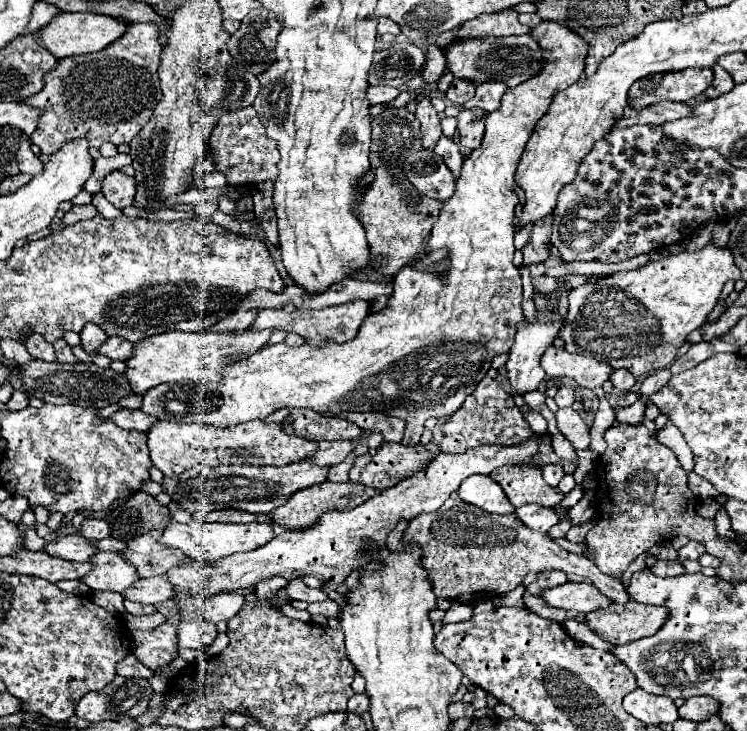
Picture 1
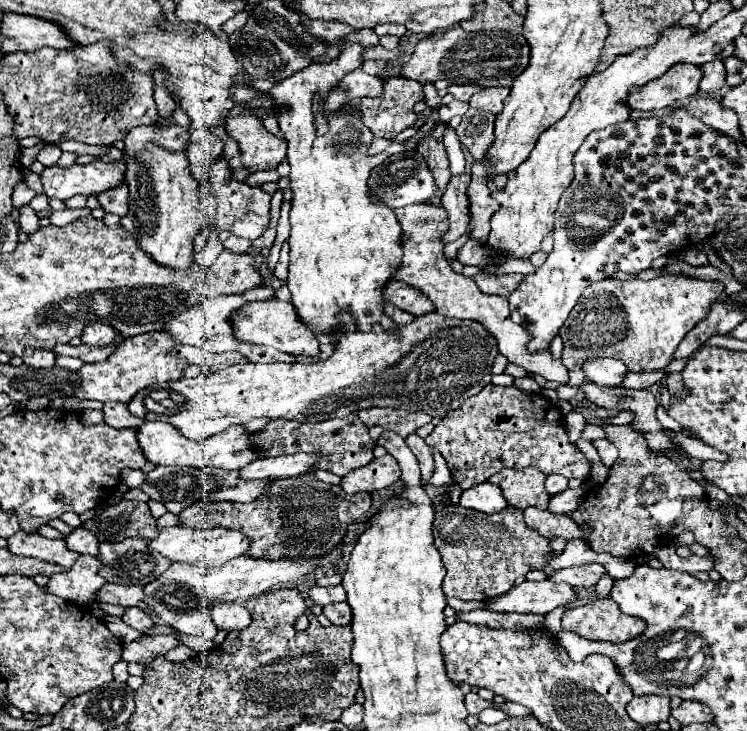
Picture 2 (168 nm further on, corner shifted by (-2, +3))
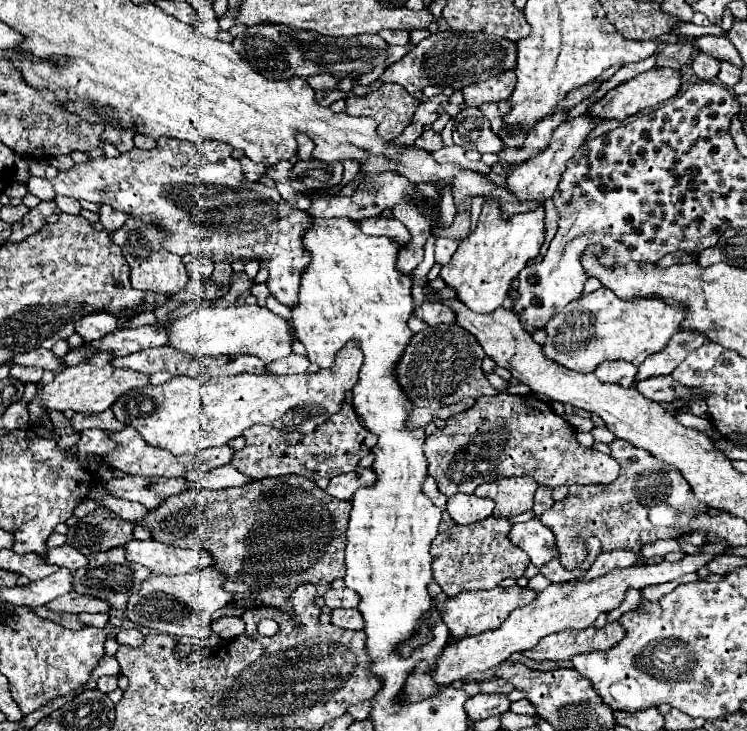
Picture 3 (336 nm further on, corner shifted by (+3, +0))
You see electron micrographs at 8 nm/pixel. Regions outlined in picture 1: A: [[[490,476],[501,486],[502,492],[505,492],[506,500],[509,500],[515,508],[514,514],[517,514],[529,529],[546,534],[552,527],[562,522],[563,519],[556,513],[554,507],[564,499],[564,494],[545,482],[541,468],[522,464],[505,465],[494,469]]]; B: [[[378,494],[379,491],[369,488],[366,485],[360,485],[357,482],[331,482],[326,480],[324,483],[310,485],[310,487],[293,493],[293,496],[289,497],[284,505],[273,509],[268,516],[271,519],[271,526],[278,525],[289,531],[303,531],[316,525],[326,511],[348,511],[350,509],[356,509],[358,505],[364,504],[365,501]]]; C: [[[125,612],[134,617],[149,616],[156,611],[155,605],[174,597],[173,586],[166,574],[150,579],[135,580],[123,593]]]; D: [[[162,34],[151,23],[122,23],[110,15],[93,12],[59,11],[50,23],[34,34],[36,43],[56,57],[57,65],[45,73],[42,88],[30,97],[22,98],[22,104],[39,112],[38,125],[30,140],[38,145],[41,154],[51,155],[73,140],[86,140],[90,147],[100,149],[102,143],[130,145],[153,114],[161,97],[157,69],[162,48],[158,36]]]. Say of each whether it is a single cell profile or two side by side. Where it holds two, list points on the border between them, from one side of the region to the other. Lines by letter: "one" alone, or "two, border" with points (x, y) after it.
A: two, border (515, 508), (526, 503), (541, 504), (553, 508)
B: one
C: two, border (124, 600), (128, 599), (140, 604), (154, 605)
D: two, border (128, 24), (117, 38), (100, 50), (62, 56), (58, 60)

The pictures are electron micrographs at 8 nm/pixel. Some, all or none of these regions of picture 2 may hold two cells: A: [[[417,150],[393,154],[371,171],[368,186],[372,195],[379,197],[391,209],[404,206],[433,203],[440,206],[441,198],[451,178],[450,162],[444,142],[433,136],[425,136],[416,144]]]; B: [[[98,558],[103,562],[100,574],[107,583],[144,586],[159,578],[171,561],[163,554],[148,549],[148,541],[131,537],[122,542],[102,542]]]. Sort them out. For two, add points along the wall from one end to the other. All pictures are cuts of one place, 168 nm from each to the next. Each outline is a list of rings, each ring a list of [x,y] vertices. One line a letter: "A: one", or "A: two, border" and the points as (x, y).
A: two, border (416, 151), (426, 161), (435, 182), (435, 192), (428, 202)
B: one

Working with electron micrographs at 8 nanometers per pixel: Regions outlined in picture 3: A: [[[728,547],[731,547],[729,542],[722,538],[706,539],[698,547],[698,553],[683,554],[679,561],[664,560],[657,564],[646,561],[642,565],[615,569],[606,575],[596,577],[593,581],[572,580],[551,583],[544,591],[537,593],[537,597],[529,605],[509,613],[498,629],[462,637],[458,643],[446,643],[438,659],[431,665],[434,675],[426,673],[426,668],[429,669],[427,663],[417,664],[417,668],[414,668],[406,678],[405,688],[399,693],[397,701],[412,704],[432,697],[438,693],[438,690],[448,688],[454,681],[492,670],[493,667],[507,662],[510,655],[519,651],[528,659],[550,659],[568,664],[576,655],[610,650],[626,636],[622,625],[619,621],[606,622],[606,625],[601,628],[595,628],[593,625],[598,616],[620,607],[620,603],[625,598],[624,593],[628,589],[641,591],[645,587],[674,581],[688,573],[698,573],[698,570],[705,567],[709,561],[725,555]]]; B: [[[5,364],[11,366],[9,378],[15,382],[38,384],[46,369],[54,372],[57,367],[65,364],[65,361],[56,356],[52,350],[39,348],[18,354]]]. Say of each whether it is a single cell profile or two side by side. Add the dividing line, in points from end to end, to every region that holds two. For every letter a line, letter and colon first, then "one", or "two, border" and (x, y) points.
A: two, border (592, 627), (562, 630), (549, 634), (544, 636), (537, 645), (523, 652)
B: two, border (11, 366), (13, 364), (36, 365), (45, 369)

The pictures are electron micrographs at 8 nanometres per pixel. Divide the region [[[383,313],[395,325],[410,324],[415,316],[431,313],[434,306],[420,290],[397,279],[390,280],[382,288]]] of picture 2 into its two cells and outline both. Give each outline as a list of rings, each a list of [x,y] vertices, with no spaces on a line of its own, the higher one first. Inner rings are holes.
[[[397,279],[390,280],[382,288],[384,303],[392,304],[413,317],[434,311],[434,306],[420,290]]]
[[[383,303],[383,313],[391,318],[391,320],[395,322],[395,325],[410,324],[410,322],[414,320],[414,317],[408,312],[396,308],[396,306],[392,306],[392,304],[388,303]]]

